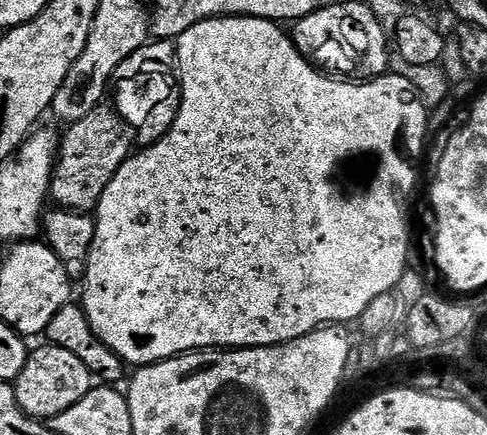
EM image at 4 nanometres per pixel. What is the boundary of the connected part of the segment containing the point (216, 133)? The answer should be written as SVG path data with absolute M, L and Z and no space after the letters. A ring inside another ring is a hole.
M217 16L207 18L205 21L195 23L179 35L175 44L177 46L177 76L181 87L181 106L177 112L175 123L154 145L146 145L140 151L134 152L119 167L115 179L107 183L107 191L103 191L103 199L99 199L95 210L95 239L91 243L91 251L87 255L83 284L85 290L81 293L79 304L84 309L95 335L111 351L121 356L122 361L133 367L153 365L156 361L166 361L169 357L179 357L183 353L194 351L228 351L230 349L258 349L264 345L286 345L289 341L299 339L303 335L313 333L322 327L341 327L344 321L356 322L361 318L367 305L374 302L379 295L392 293L396 290L399 279L410 268L409 261L409 225L405 222L405 193L409 193L417 185L417 169L413 166L413 157L425 145L427 139L426 118L427 110L420 101L420 95L415 87L398 76L384 75L374 81L365 81L362 85L356 85L349 79L338 79L333 75L326 75L322 70L312 66L305 60L305 56L293 46L293 38L288 32L285 33L276 21L268 21L263 18L241 16Z

